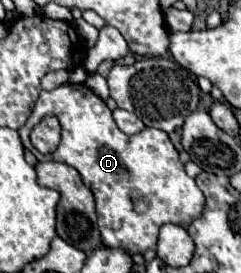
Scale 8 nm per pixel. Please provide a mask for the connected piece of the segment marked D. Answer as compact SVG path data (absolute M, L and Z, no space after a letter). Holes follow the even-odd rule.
M64 83L52 91L42 91L30 119L18 133L22 145L32 151L38 161L60 161L80 173L84 185L94 193L98 229L106 247L124 247L130 253L144 253L156 247L160 225L174 223L186 227L186 223L200 217L204 209L204 195L196 181L186 175L168 133L154 127L146 127L134 137L122 133L108 105L84 83ZM48 115L60 121L62 139L54 153L42 155L32 147L30 131ZM134 193L146 203L146 211L136 211Z

